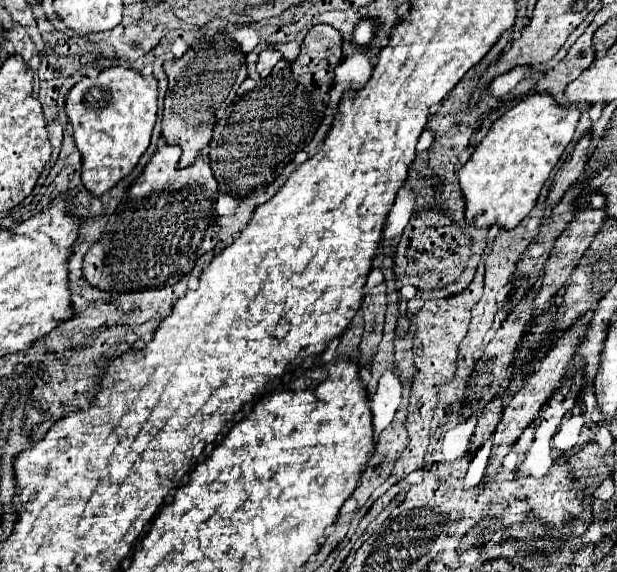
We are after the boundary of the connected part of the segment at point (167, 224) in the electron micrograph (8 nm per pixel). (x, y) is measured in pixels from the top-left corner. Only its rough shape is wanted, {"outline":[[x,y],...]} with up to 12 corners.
{"outline":[[155,152],[83,260],[113,292],[179,282],[217,244],[209,156]]}

